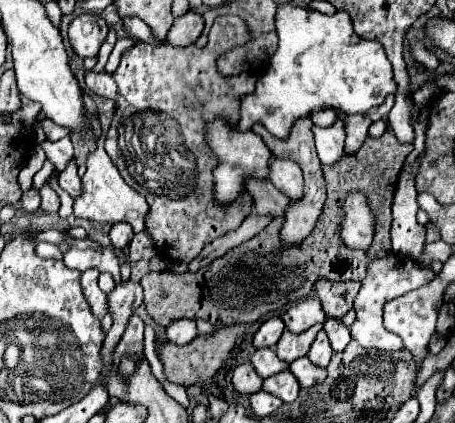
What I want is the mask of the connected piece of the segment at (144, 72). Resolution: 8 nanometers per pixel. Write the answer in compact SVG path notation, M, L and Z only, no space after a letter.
M222 16L222 24L216 22L208 46L198 50L194 44L186 48L176 48L170 44L164 46L152 46L152 44L136 44L130 50L122 54L120 66L116 72L86 72L86 86L98 94L116 100L118 110L114 114L112 126L108 130L108 138L104 142L104 150L114 160L116 168L120 170L126 184L130 184L138 194L142 194L148 202L148 214L146 214L146 232L154 238L154 244L158 254L180 262L180 260L194 260L200 250L214 238L238 228L242 220L252 210L252 196L242 190L242 194L222 206L214 200L214 168L218 166L218 160L212 152L212 148L206 142L206 124L214 122L218 118L226 120L230 126L236 126L240 120L240 98L244 94L254 92L256 76L252 74L238 74L238 76L222 76L216 68L216 80L214 80L214 58L220 54L242 46L250 40L250 30L246 22L238 16Z

